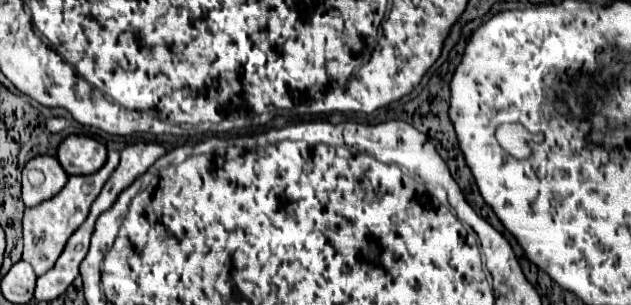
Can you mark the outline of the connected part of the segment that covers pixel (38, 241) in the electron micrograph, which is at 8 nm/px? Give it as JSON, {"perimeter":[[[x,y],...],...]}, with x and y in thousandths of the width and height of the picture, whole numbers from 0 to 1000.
{"perimeter":[[[171,498],[168,538],[152,570],[146,570],[139,584],[114,584],[111,577],[108,610],[101,610],[101,623],[89,649],[76,656],[76,662],[70,662],[57,682],[44,682],[38,695],[38,833],[35,833],[35,852],[44,859],[54,879],[57,905],[73,898],[89,866],[89,852],[98,833],[108,780],[136,721],[146,662],[155,649],[162,610],[174,584],[174,570],[187,551],[187,531],[190,531],[190,505],[187,498]]]}

